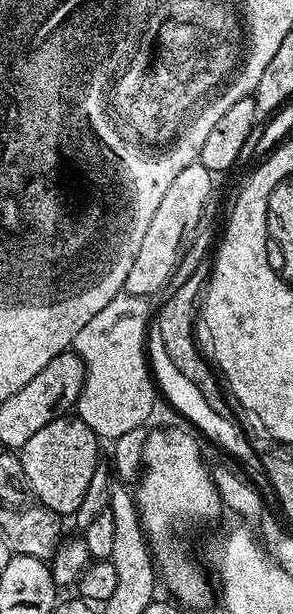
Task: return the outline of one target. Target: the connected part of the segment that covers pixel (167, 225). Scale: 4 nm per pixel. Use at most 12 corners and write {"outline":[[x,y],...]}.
{"outline":[[195,162],[162,195],[123,293],[147,299],[177,268],[212,194]]}

